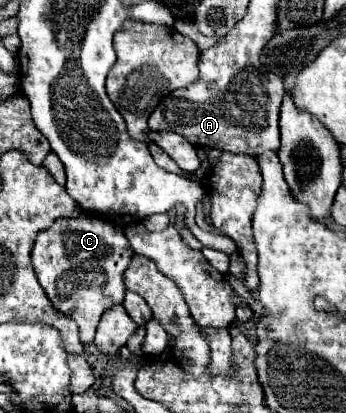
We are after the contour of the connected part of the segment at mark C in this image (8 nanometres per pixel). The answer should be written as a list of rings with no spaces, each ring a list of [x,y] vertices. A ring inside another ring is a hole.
[[[81,215],[77,219],[57,219],[51,229],[37,235],[31,255],[35,275],[51,305],[59,313],[75,319],[83,345],[93,343],[101,315],[113,305],[123,303],[123,273],[129,267],[131,257],[133,249],[125,233],[117,231],[111,221],[89,215]]]

